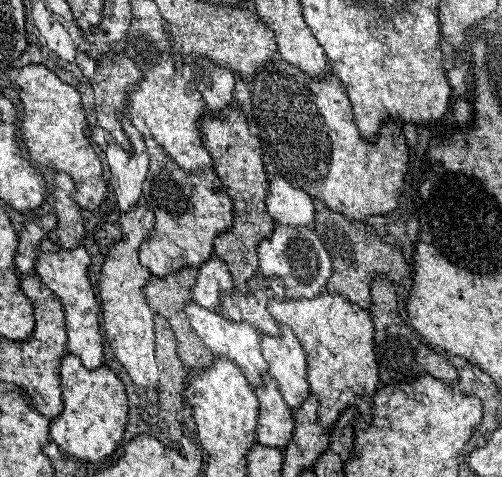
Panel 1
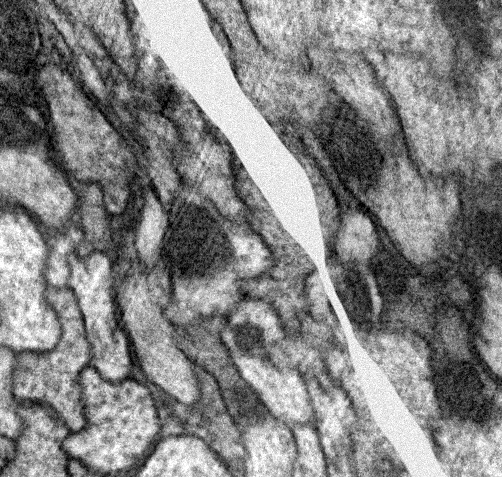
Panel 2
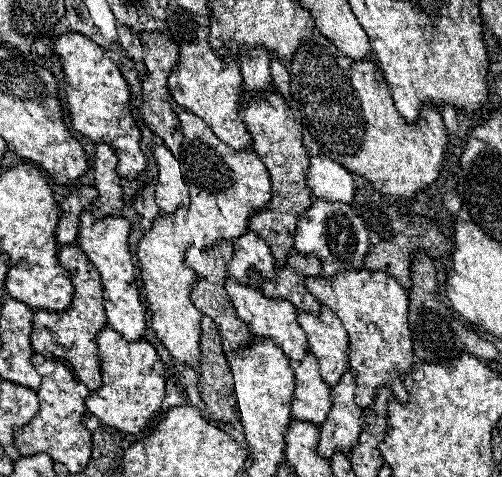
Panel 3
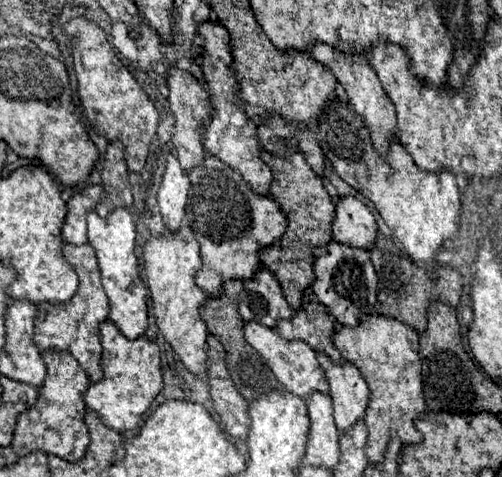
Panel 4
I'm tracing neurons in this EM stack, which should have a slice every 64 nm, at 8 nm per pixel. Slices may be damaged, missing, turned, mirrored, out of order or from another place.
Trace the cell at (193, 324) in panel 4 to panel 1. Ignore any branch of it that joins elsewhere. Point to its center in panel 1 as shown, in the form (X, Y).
(127, 303)

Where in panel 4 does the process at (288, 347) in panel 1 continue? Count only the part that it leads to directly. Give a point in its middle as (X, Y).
(349, 391)

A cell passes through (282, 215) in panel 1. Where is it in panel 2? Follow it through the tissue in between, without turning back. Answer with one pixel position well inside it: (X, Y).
(355, 236)

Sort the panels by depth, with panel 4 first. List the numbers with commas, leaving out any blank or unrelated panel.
4, 2, 3, 1

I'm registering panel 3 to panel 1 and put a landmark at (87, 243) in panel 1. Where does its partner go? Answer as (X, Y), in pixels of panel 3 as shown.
(124, 212)

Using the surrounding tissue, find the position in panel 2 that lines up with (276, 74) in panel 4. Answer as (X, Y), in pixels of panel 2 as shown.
(281, 95)

